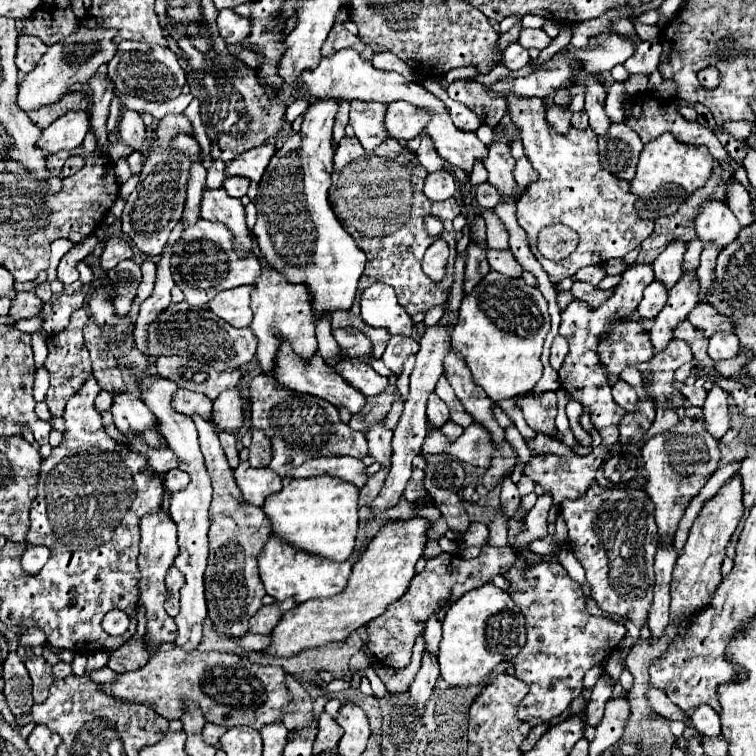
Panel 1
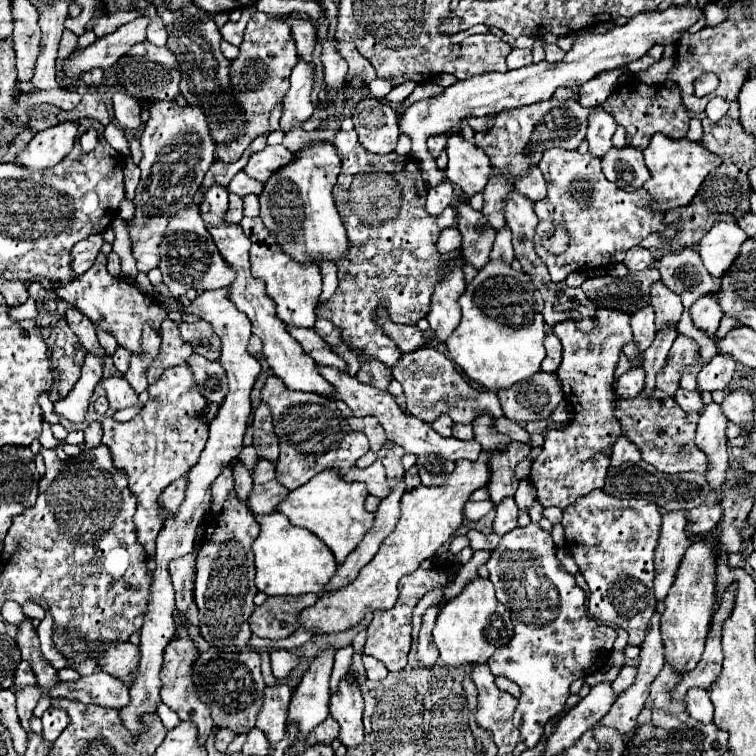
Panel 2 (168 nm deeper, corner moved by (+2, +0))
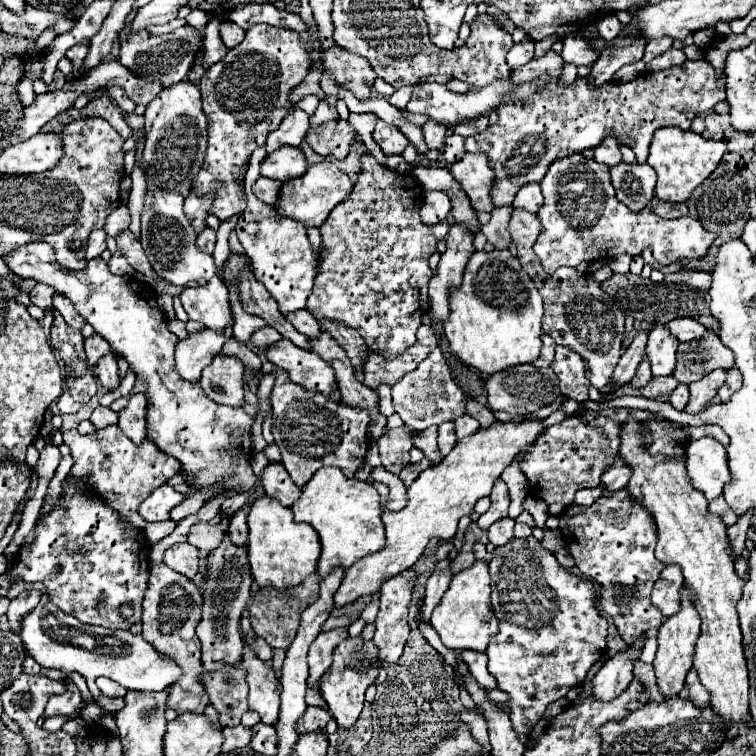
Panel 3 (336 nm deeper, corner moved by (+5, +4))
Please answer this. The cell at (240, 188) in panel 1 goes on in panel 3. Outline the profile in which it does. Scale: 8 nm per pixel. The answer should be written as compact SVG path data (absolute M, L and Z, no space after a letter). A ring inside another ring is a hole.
M258 177L258 181L252 185L252 191L260 201L274 205L280 187L282 187L280 181L274 181L274 179L268 179L268 177Z

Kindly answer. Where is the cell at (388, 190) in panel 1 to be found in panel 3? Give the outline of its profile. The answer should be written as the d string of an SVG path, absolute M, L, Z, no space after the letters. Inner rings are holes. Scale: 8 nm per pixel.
M364 153L356 187L346 201L332 209L326 223L320 227L320 271L314 279L314 289L308 297L306 309L316 319L332 319L356 329L366 341L368 349L382 353L386 359L398 357L416 341L416 331L422 325L420 319L428 311L428 279L432 277L428 259L436 251L436 241L444 239L450 229L448 219L440 221L438 225L422 225L418 215L420 205L422 187L412 175L384 167L370 153Z

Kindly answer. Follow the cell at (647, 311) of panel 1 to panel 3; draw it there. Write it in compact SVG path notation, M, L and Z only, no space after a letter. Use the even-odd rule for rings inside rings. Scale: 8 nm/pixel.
M646 329L638 331L636 337L634 337L634 341L630 343L630 347L620 357L620 361L618 361L616 369L614 369L614 375L612 375L612 379L614 379L616 385L626 385L634 377L634 373L636 373L642 357L644 357L646 337L648 337L648 331Z

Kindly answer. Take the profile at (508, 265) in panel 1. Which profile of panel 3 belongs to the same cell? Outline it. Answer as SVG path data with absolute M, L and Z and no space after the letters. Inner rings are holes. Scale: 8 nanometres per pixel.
M512 205L498 207L492 211L492 219L482 227L482 233L486 235L488 243L494 245L494 249L508 249L512 243L512 237L508 233L508 221L512 215Z

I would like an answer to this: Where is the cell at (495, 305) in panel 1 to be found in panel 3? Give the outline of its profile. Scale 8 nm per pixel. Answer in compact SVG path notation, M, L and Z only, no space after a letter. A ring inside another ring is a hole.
M478 251L470 257L464 281L460 289L450 295L450 317L444 321L446 339L450 343L450 351L466 365L476 367L480 373L494 375L502 369L532 363L540 355L540 337L542 337L542 297L532 283L532 279L524 273L518 259L510 255L510 251Z

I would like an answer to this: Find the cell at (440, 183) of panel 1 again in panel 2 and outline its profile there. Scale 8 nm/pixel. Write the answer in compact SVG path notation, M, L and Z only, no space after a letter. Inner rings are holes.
M443 181L441 185L437 185L437 189L429 189L427 203L425 203L425 211L429 215L437 217L449 205L453 205L453 185L449 181Z

